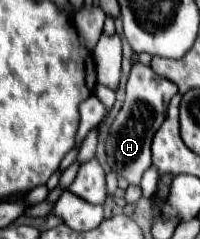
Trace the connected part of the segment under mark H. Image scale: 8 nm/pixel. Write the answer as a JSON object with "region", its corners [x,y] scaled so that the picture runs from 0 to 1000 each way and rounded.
{"region":[[[670,264],[640,347],[630,347],[630,414],[580,481],[580,498],[550,523],[550,565],[530,590],[530,649],[540,674],[560,674],[560,699],[610,732],[650,774],[700,774],[700,749],[720,715],[760,690],[750,674],[750,598],[760,565],[820,506],[840,431],[840,406],[870,406],[890,389],[890,364],[850,331],[810,331],[790,305],[760,297],[750,272]]]}

